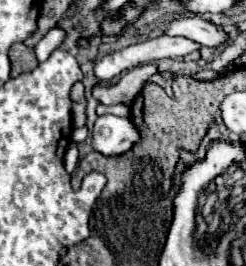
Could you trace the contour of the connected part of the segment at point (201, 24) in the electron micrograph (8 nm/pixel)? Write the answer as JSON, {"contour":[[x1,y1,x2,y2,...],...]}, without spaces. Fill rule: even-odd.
{"contour":[[200,16,174,20,166,34,170,34,170,36,186,36,186,38,192,38,192,40,200,42,202,46,214,46,214,48,226,44,228,38,230,38,224,32,222,26,218,26,214,22,208,22,208,20,200,18]]}

